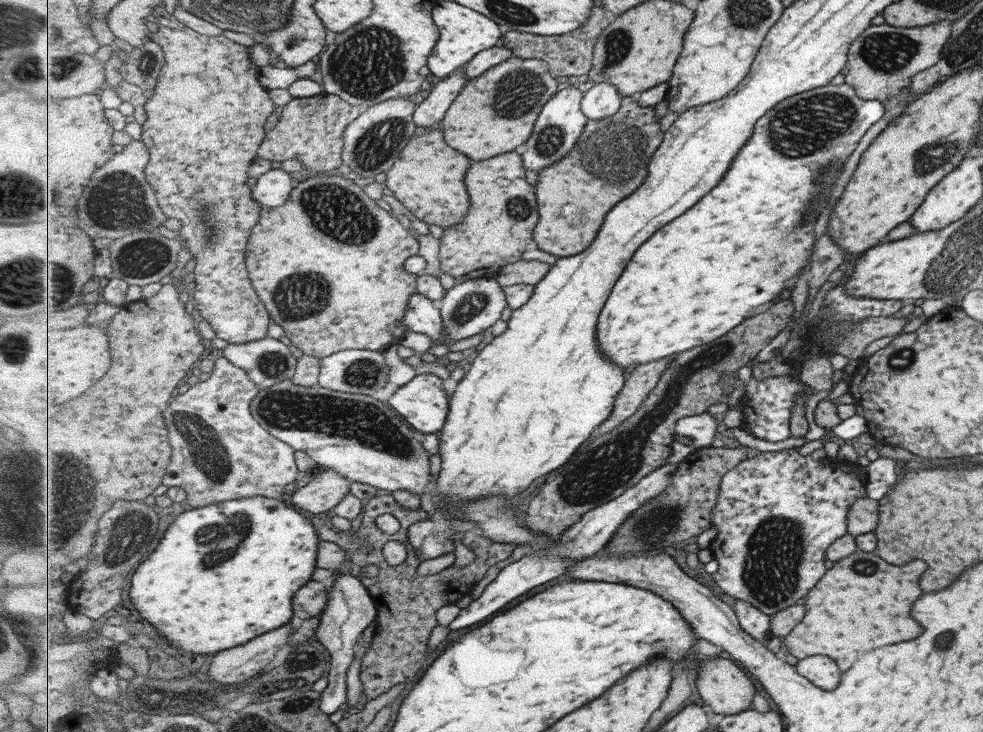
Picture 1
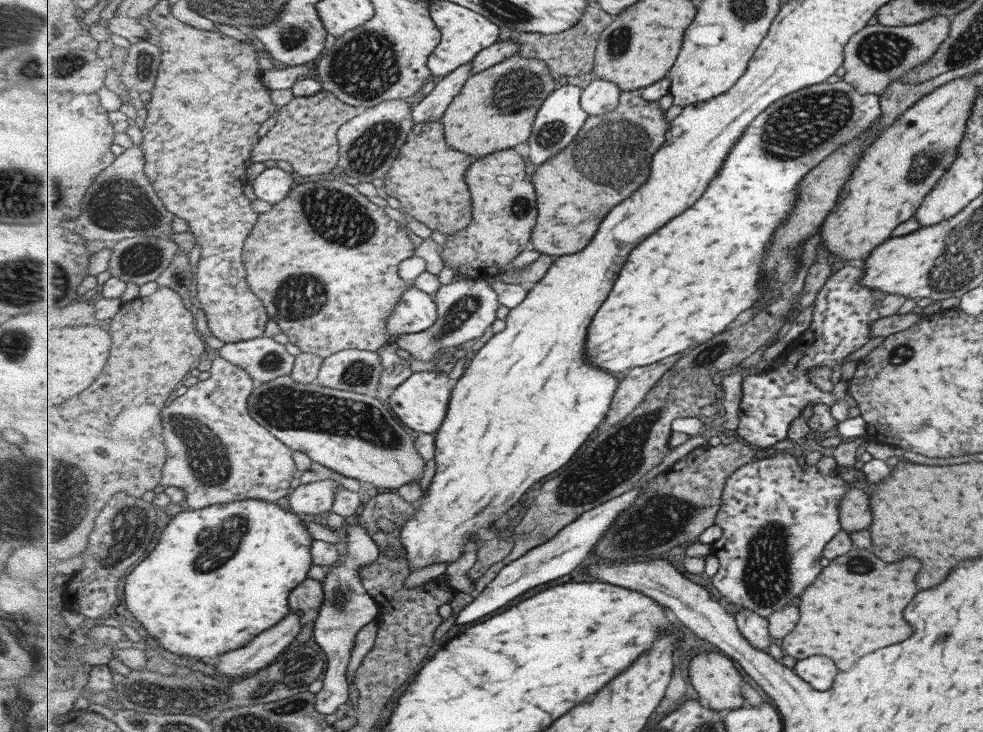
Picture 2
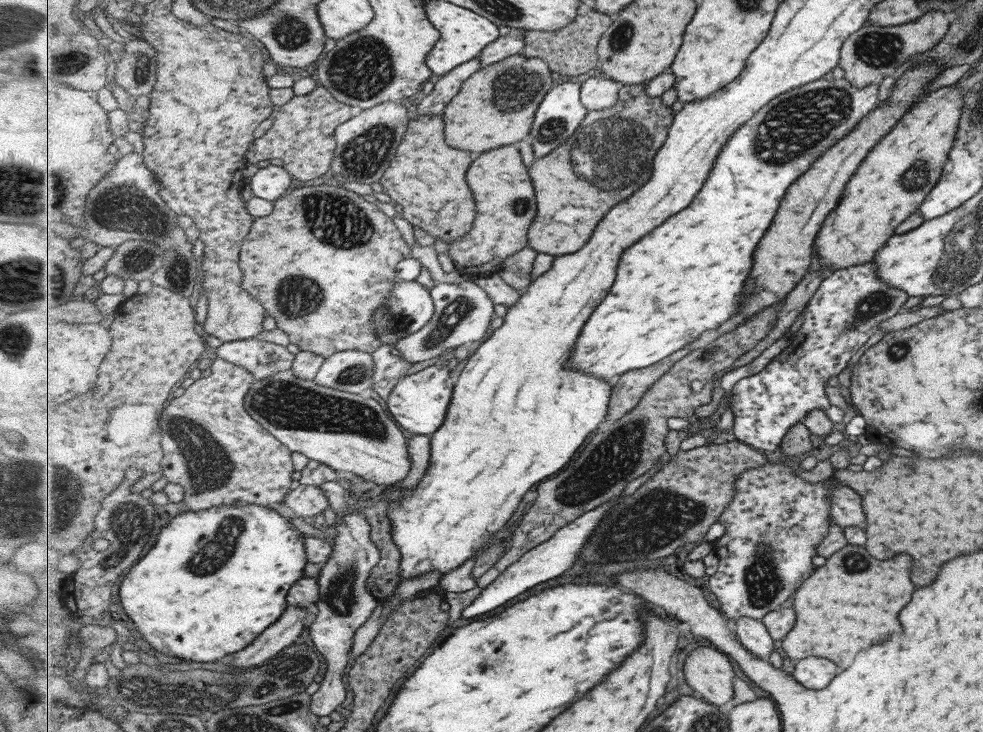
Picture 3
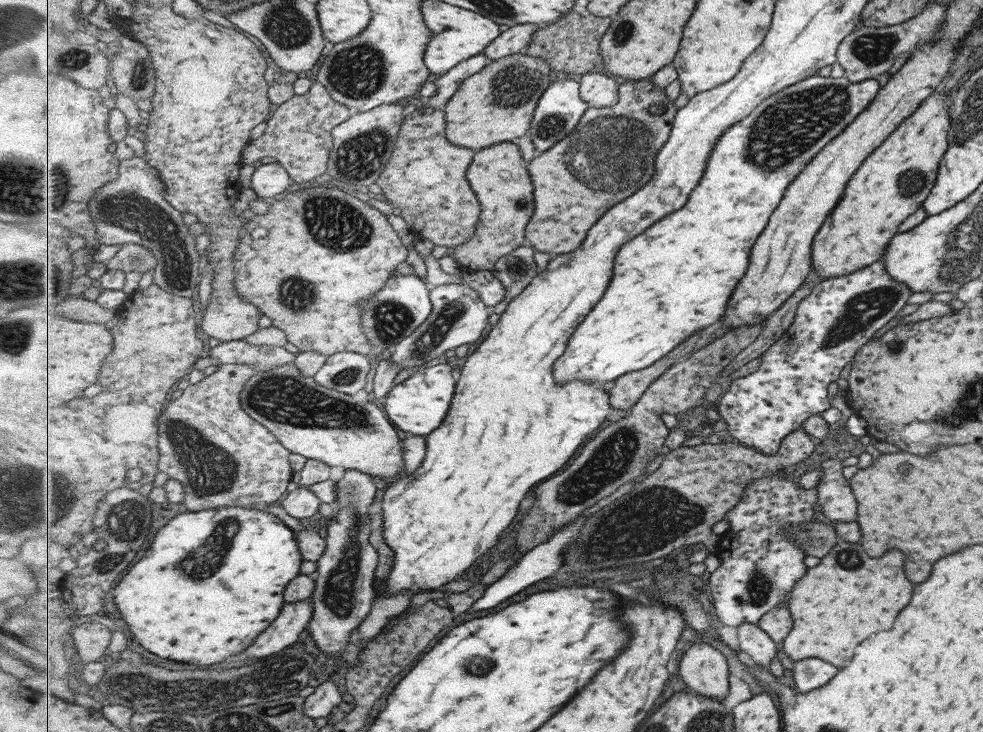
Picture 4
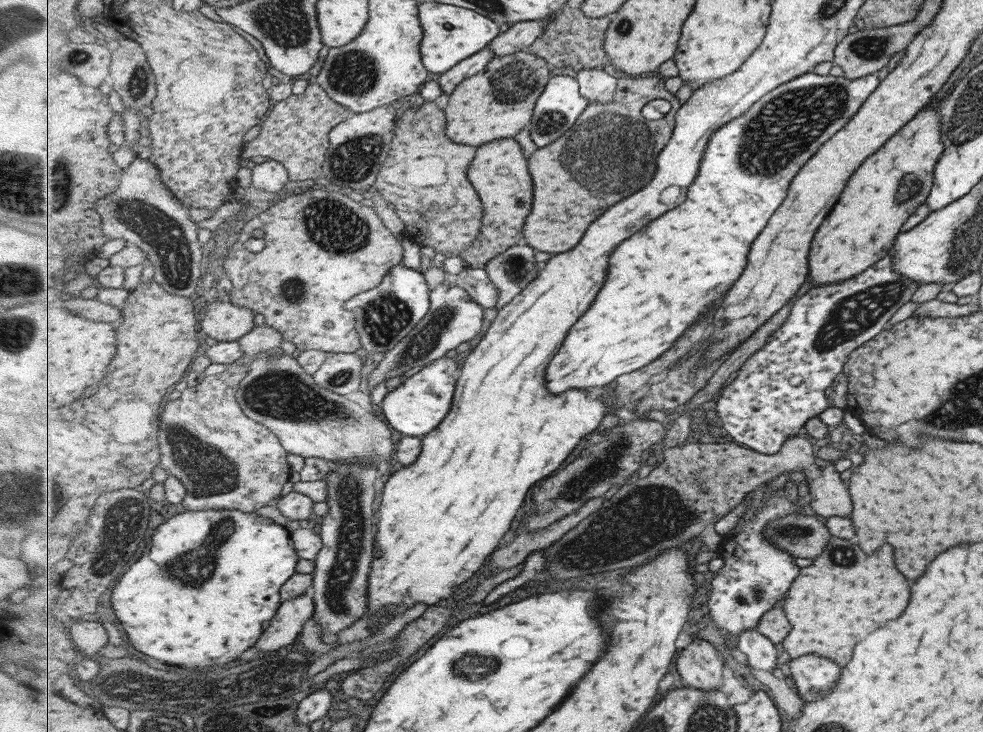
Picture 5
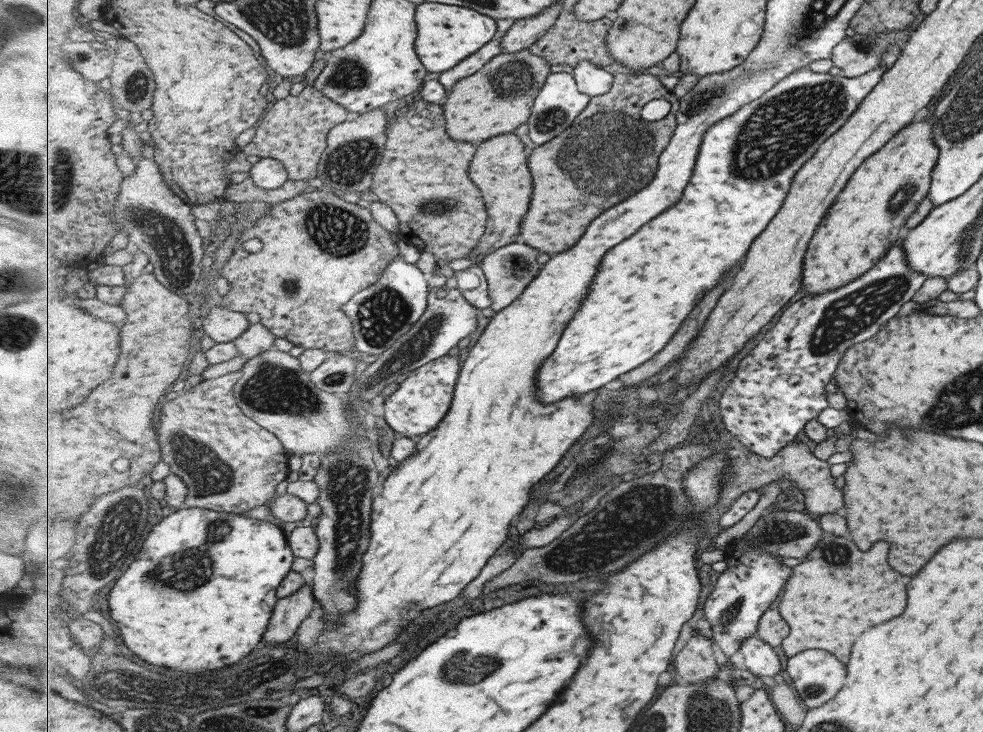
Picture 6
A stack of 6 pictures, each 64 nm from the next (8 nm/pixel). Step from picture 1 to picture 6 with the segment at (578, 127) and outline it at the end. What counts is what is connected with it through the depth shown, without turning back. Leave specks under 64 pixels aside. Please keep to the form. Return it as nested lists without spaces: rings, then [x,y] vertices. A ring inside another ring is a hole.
[[[567,72],[551,73],[536,98],[532,118],[527,122],[532,142],[541,146],[557,138],[574,124],[576,118],[588,108],[591,100],[589,94],[580,91],[575,76]]]

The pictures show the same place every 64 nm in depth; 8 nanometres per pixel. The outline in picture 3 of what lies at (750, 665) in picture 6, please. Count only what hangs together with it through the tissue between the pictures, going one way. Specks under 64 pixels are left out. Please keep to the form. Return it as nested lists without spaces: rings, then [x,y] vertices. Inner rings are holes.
[[[743,616],[737,619],[735,623],[736,636],[739,641],[749,651],[753,651],[755,655],[768,660],[773,649],[779,649],[779,644],[775,642],[762,619]]]

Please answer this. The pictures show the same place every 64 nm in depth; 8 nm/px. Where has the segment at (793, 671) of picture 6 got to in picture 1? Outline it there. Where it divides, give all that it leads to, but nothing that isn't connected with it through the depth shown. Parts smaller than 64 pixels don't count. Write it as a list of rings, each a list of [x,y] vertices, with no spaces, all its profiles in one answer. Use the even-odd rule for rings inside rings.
[[[827,656],[800,659],[796,664],[796,670],[805,675],[813,686],[821,687],[821,690],[830,691],[839,685],[839,670]]]

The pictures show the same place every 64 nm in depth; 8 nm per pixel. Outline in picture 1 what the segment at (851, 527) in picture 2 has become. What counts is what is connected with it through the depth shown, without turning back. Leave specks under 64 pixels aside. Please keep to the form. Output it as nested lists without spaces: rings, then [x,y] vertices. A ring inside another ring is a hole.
[[[857,498],[853,504],[849,504],[845,526],[848,527],[848,534],[852,537],[868,534],[875,530],[879,520],[879,504],[877,500]]]

